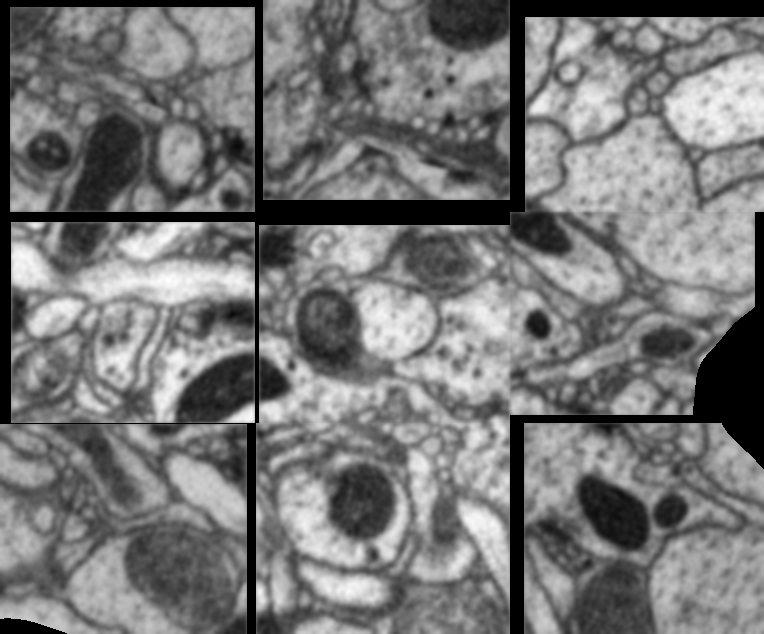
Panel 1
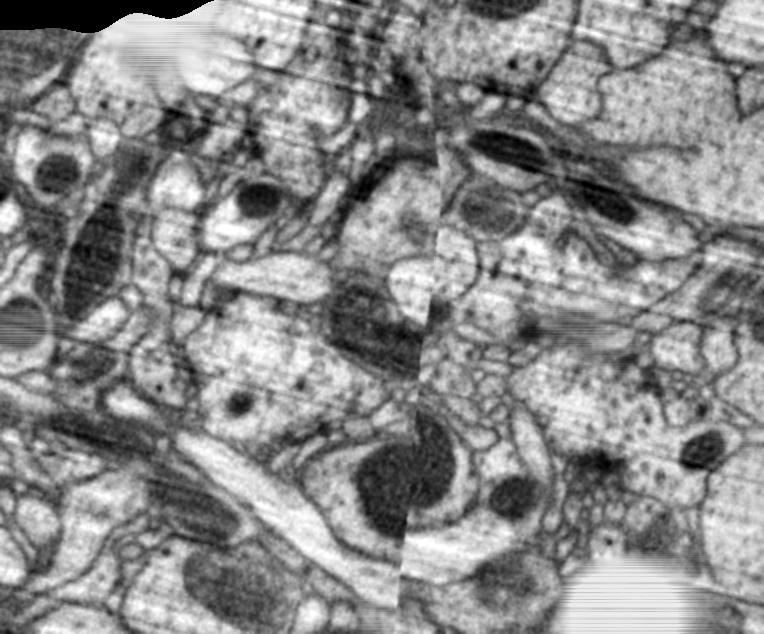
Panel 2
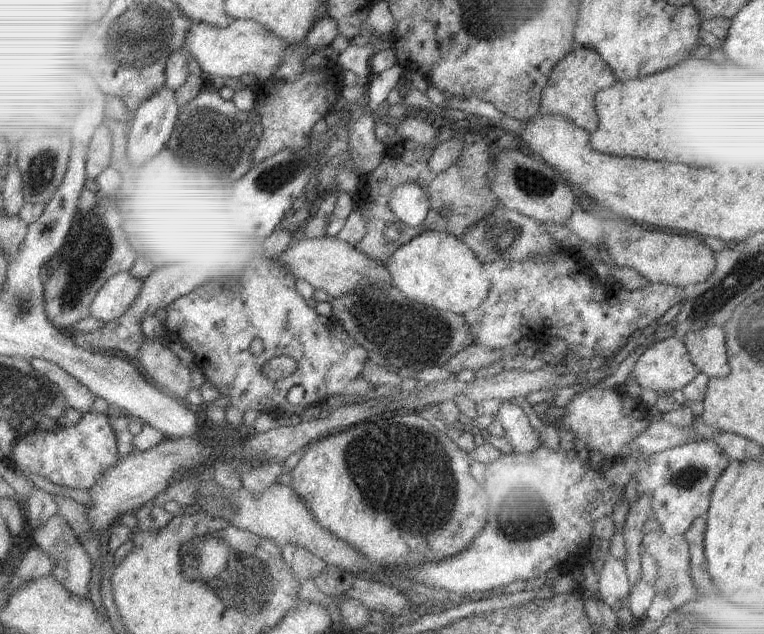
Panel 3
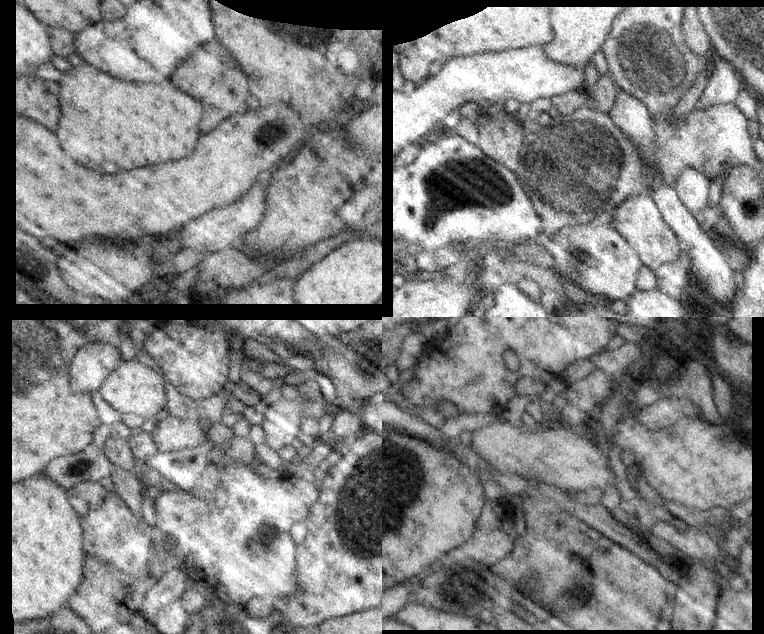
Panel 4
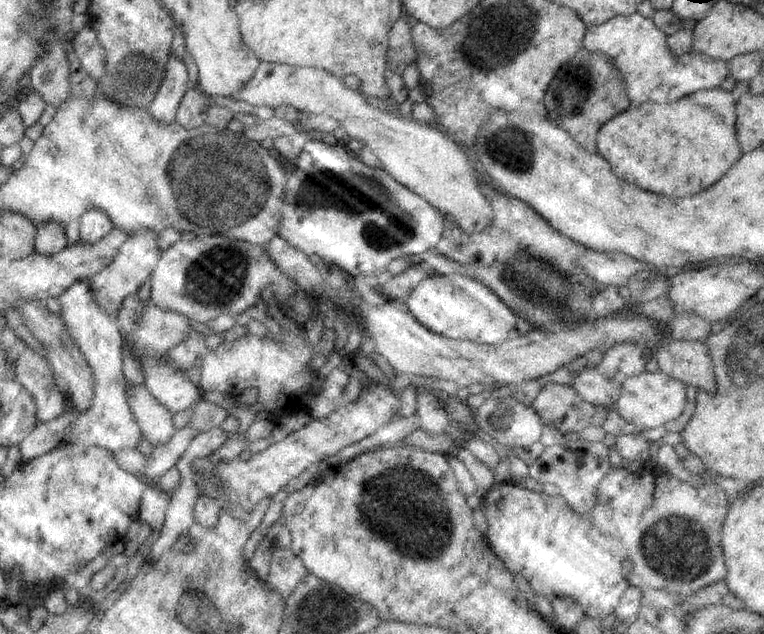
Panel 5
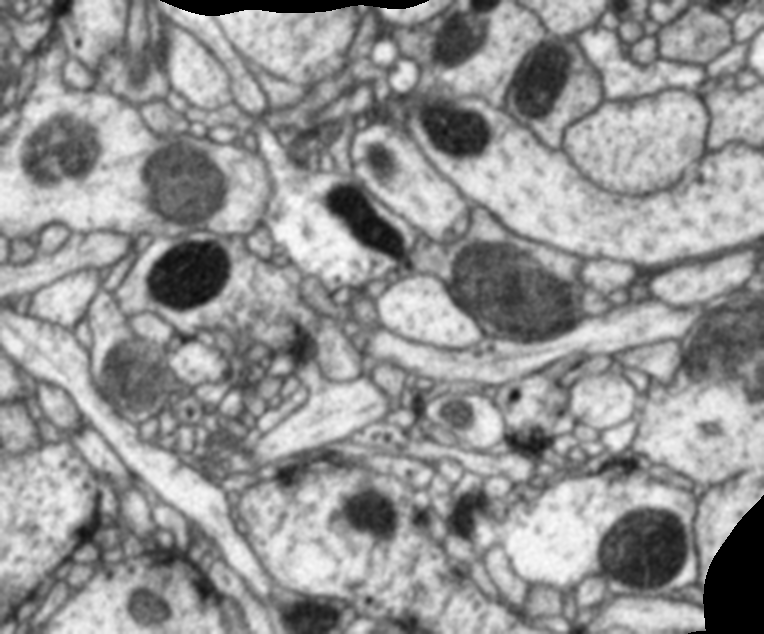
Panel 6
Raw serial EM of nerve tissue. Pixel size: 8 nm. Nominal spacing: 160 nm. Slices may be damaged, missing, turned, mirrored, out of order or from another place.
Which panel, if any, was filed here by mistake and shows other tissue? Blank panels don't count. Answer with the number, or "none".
none

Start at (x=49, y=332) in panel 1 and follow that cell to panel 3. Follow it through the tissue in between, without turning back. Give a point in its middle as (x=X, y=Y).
(x=114, y=298)

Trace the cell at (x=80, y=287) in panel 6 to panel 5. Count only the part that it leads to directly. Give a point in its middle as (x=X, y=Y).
(x=136, y=260)

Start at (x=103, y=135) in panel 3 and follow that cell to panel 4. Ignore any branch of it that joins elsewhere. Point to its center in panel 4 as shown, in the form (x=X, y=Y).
(x=692, y=188)

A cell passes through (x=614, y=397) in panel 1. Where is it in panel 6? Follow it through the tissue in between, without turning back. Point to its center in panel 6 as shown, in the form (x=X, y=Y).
(x=601, y=401)

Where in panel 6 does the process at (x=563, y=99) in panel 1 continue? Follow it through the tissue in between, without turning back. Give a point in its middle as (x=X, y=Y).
(x=622, y=79)

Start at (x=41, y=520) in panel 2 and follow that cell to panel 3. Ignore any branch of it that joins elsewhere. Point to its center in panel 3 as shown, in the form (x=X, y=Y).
(x=72, y=568)

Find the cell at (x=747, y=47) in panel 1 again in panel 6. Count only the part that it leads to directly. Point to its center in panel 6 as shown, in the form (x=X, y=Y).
(x=700, y=34)

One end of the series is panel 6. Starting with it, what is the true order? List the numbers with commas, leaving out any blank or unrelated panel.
6, 5, 4, 3, 2, 1

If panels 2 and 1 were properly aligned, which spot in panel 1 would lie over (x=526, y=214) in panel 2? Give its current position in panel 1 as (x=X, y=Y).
(x=494, y=278)

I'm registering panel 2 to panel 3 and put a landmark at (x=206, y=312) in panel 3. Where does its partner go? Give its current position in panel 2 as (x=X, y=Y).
(x=205, y=330)

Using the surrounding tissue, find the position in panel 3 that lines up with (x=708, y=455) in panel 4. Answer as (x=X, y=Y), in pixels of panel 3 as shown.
(x=59, y=443)

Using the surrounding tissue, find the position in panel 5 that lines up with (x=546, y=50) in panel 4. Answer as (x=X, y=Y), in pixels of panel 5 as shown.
(x=242, y=64)

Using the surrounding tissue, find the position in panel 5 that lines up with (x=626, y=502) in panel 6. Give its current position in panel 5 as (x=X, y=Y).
(x=664, y=499)

